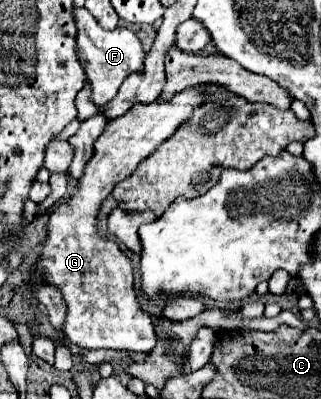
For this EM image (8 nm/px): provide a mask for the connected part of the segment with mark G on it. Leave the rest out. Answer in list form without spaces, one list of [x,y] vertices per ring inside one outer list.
[[[199,83],[175,93],[173,99],[157,97],[149,105],[133,105],[129,113],[111,119],[95,141],[93,161],[85,167],[75,195],[51,213],[49,235],[39,259],[39,273],[59,287],[67,301],[63,333],[73,345],[83,349],[127,349],[143,353],[149,353],[155,347],[155,327],[149,315],[141,311],[133,291],[131,261],[119,251],[117,243],[107,241],[97,233],[97,213],[113,187],[129,177],[139,161],[151,155],[161,141],[169,139],[183,123],[187,123],[213,89],[217,89],[215,83]]]

